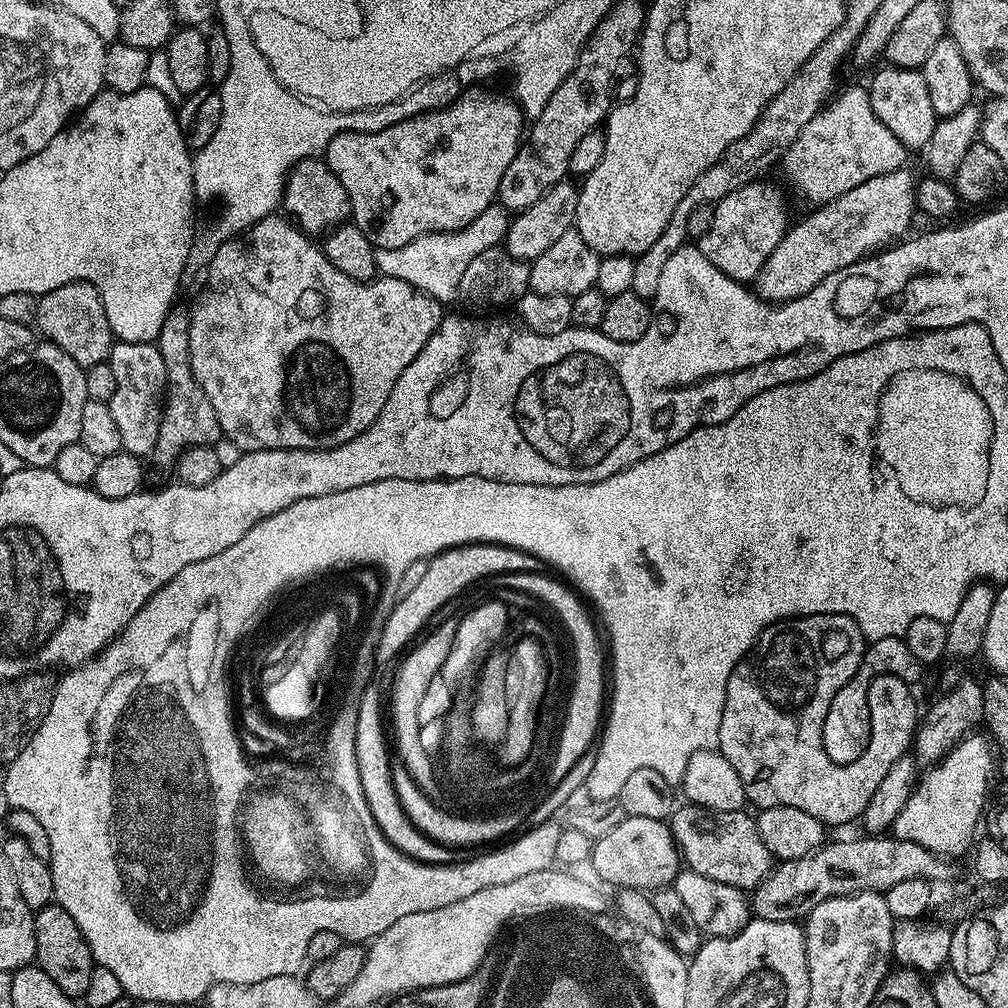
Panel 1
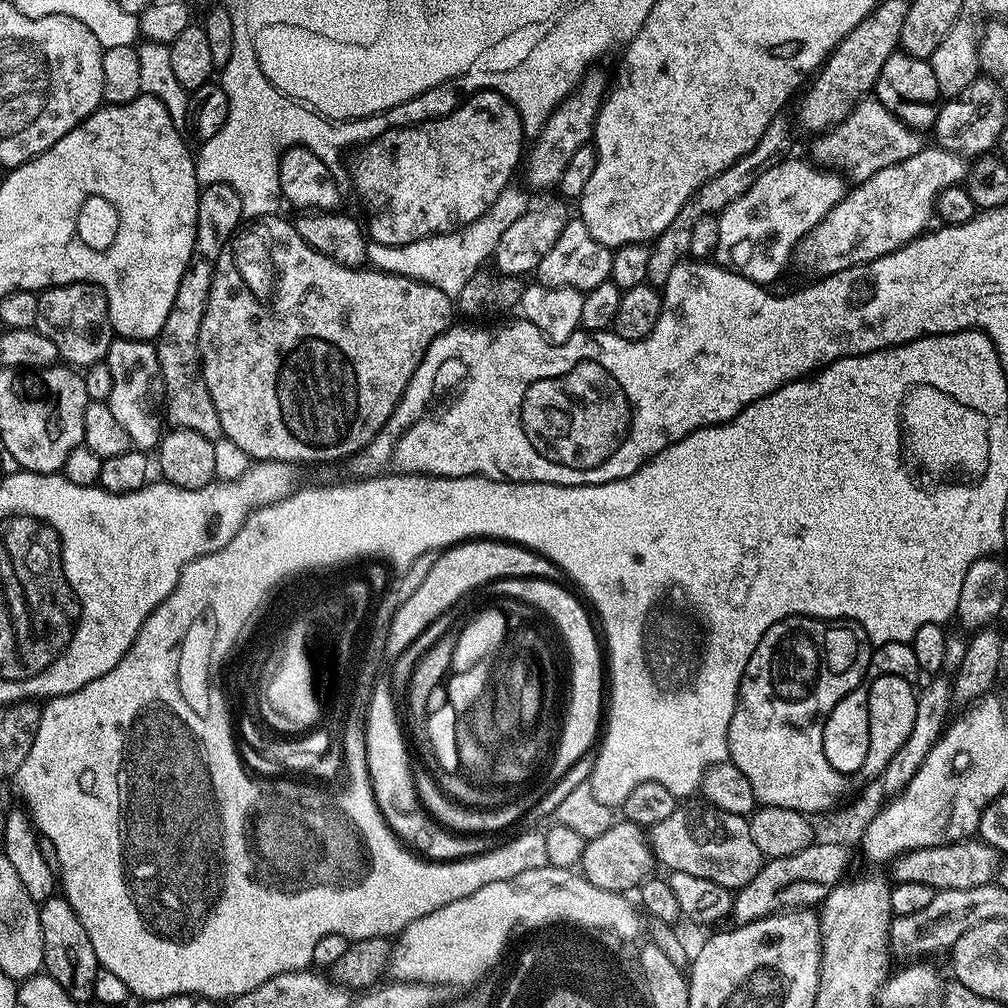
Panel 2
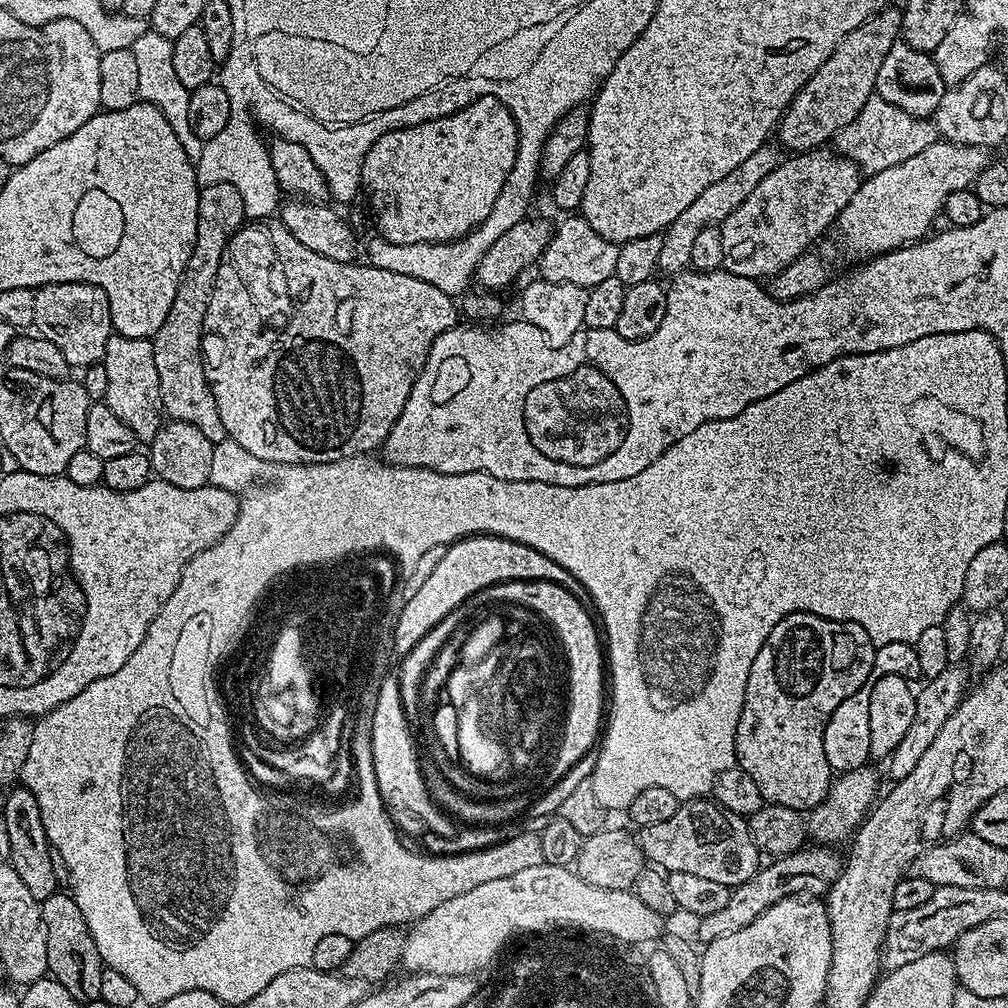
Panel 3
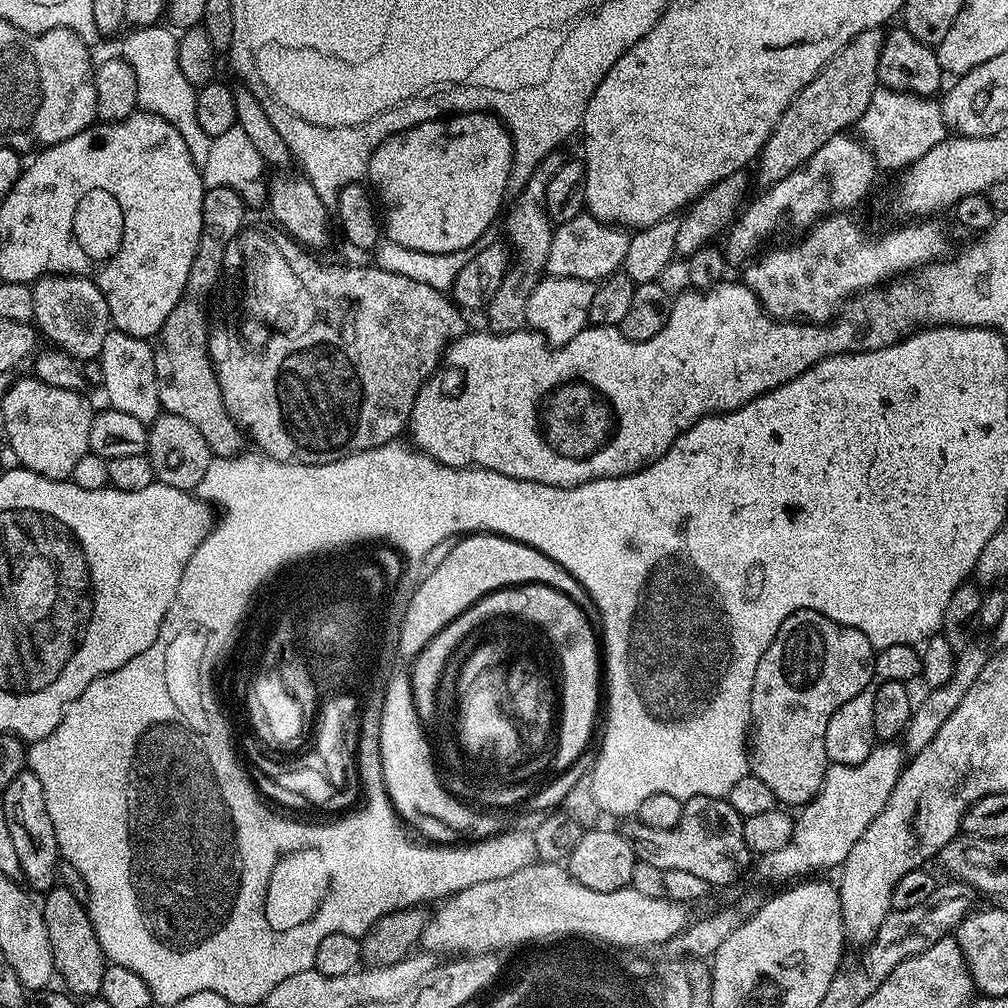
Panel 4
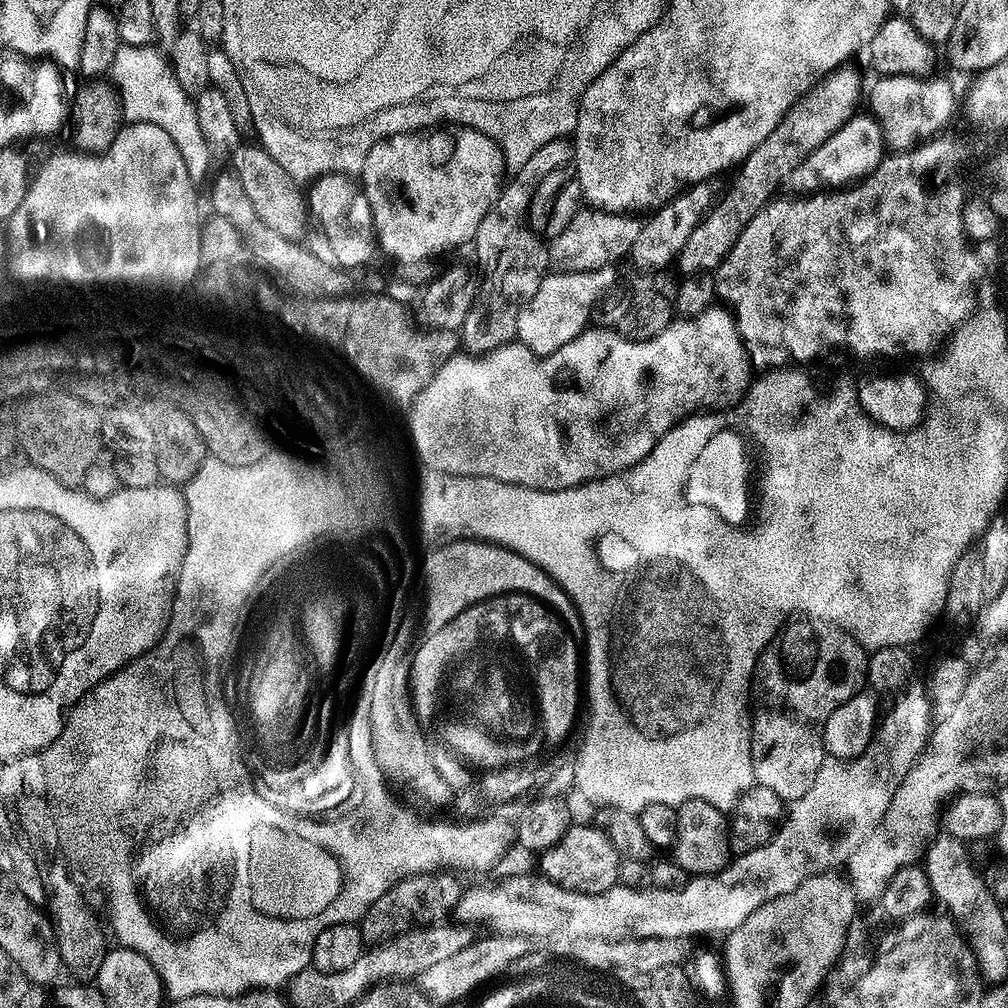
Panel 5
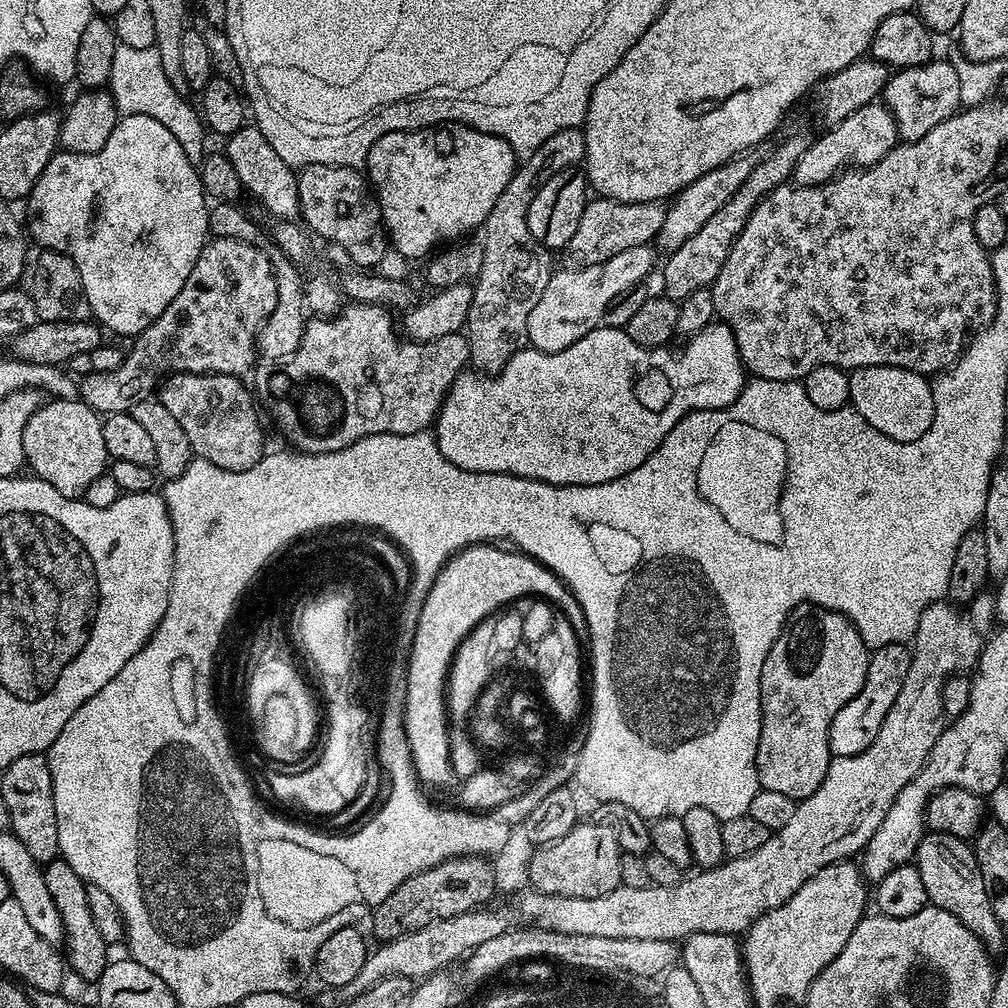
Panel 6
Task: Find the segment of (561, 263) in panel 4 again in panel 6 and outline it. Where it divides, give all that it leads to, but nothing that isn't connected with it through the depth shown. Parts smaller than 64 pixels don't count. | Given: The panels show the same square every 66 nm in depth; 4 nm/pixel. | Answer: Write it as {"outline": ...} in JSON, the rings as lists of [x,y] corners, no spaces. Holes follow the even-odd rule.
{"outline":[[[589,199],[588,205],[582,210],[582,222],[578,222],[574,238],[570,238],[570,242],[562,249],[562,256],[569,260],[572,268],[589,268],[604,264],[631,248],[643,248],[655,239],[665,211],[665,205],[660,202],[619,204],[616,200]]]}

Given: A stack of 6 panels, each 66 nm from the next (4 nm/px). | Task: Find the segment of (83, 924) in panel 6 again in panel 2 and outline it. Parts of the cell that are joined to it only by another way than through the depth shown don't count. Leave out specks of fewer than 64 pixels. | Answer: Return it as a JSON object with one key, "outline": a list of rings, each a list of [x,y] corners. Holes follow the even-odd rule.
{"outline":[[[57,894],[39,905],[40,921],[42,922],[42,950],[44,951],[43,971],[77,1005],[84,1006],[94,997],[94,978],[100,972],[100,963],[94,954],[94,945],[90,942],[90,934],[86,934],[86,926],[74,914],[74,906],[64,899],[63,895]]]}

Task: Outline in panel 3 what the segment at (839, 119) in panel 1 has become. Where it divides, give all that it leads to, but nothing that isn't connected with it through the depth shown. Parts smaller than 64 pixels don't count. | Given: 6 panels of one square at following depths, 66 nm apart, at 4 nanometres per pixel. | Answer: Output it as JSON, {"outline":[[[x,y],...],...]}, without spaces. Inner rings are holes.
{"outline":[[[874,94],[866,106],[862,106],[858,118],[834,137],[834,145],[839,155],[854,162],[865,177],[870,177],[882,170],[890,170],[890,166],[898,166],[898,162],[906,162],[906,158],[914,158],[914,154],[926,150],[926,146],[937,143],[937,140],[937,128],[931,119],[906,114],[906,110],[890,106],[890,102]]]}

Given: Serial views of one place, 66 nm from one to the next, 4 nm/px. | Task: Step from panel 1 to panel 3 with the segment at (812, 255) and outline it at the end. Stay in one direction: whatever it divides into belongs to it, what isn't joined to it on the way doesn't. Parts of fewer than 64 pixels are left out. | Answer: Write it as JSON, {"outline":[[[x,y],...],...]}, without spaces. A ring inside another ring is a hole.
{"outline":[[[937,142],[926,146],[914,158],[906,158],[906,162],[898,162],[898,166],[890,166],[890,170],[882,170],[878,174],[861,179],[860,188],[846,202],[846,208],[834,223],[834,232],[840,235],[840,244],[848,251],[852,262],[864,262],[869,258],[884,255],[896,248],[903,248],[906,244],[914,244],[929,235],[932,223],[943,213],[944,203],[948,195],[963,188],[971,189],[976,179],[990,163],[989,154],[983,147],[974,145],[958,145],[947,142]]]}

